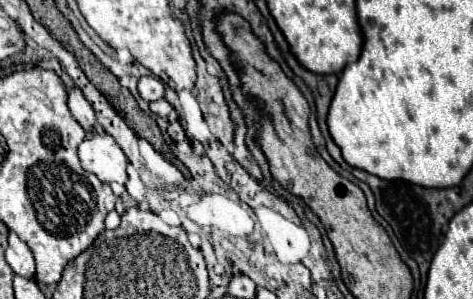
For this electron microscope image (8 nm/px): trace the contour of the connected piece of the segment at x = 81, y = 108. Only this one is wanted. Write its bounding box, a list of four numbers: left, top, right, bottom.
[69,88,99,132]

